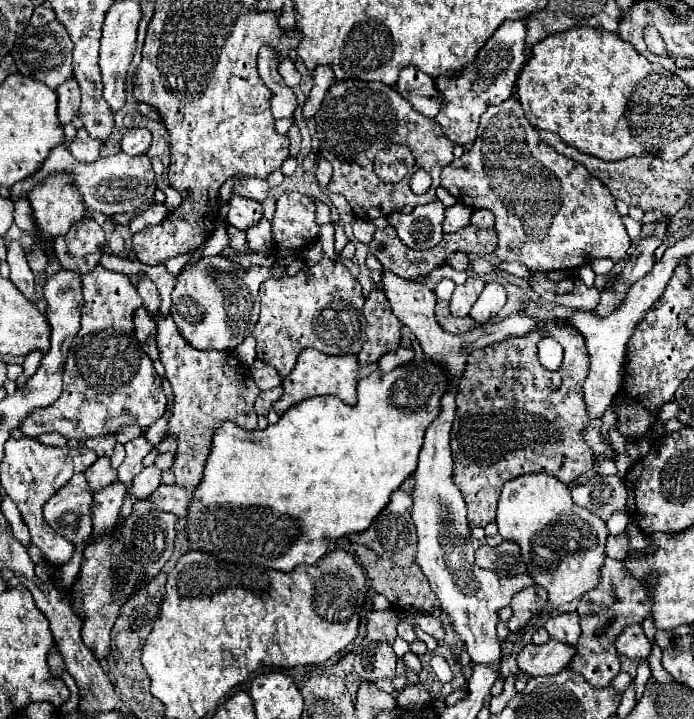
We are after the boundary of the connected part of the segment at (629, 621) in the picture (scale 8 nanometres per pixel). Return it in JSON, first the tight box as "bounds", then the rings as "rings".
{"bounds":[568,559,650,689],"rings":[[[606,559],[600,569],[598,587],[590,589],[590,593],[584,593],[578,603],[582,635],[580,635],[580,641],[574,645],[576,653],[574,653],[568,669],[574,669],[590,685],[594,685],[598,689],[608,687],[620,671],[620,659],[618,659],[618,653],[614,647],[616,635],[626,625],[636,625],[638,621],[644,621],[648,613],[650,613],[650,603],[646,599],[646,591],[638,585],[638,581],[634,577],[630,577],[626,573],[622,561]]]}

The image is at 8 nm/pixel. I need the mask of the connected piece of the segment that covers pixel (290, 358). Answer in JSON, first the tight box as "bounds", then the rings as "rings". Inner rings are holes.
{"bounds":[254,254,366,379],"rings":[[[324,254],[324,259],[316,265],[309,267],[305,265],[298,275],[290,277],[284,275],[282,279],[268,279],[260,285],[260,319],[254,327],[254,339],[256,339],[256,355],[258,359],[272,365],[282,379],[286,379],[300,355],[302,349],[314,347],[326,355],[348,355],[358,353],[362,345],[366,343],[366,319],[362,315],[364,295],[360,283],[354,279],[354,275],[342,265],[330,261]]]}

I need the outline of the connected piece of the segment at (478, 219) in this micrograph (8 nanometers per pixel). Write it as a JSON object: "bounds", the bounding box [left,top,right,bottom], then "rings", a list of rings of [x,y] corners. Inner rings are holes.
{"bounds":[470,209,494,227],"rings":[[[474,209],[470,217],[470,225],[476,227],[492,227],[494,225],[494,215],[488,209]]]}

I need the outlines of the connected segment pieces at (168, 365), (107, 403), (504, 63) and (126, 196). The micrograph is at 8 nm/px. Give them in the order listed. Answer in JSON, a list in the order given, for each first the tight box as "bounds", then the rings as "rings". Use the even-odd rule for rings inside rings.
[{"bounds":[156,315,260,491],"rings":[[[170,315],[158,323],[156,341],[166,379],[170,381],[174,391],[174,409],[168,435],[176,437],[178,449],[174,455],[172,471],[176,477],[176,485],[194,491],[202,477],[202,467],[210,451],[212,435],[220,427],[220,423],[234,421],[244,429],[256,429],[258,415],[254,413],[254,401],[260,389],[252,381],[248,367],[238,363],[232,353],[198,351],[190,343],[186,343]]]},{"bounds":[20,265,166,439],"rings":[[[98,265],[96,271],[84,277],[82,291],[82,325],[66,359],[62,395],[56,403],[32,411],[22,421],[20,429],[28,437],[56,431],[66,439],[88,439],[116,433],[122,425],[140,425],[146,429],[166,411],[160,377],[134,335],[132,315],[142,305],[136,287],[126,275]]]},{"bounds":[434,19,526,145],"rings":[[[522,19],[504,21],[498,31],[486,41],[486,45],[476,53],[476,59],[462,67],[454,75],[434,77],[434,85],[442,97],[442,109],[438,111],[436,123],[442,127],[442,133],[454,145],[472,145],[476,139],[476,127],[480,115],[488,105],[498,105],[512,95],[512,87],[516,83],[516,75],[526,63],[524,55],[524,37],[526,25]]]},{"bounds":[10,145,158,215],"rings":[[[58,145],[58,147],[52,149],[52,155],[44,161],[42,169],[38,169],[38,173],[34,173],[34,177],[28,177],[26,181],[20,181],[18,185],[14,185],[10,189],[10,201],[16,203],[16,199],[20,199],[20,195],[28,193],[42,179],[46,179],[54,173],[66,173],[66,171],[74,177],[74,189],[80,191],[86,207],[92,209],[92,211],[100,211],[104,215],[134,211],[144,201],[152,201],[152,195],[154,195],[156,183],[158,183],[156,173],[150,165],[150,159],[144,153],[138,155],[138,157],[130,157],[126,153],[116,153],[116,155],[102,157],[94,163],[80,163],[66,151],[64,145]]]}]

